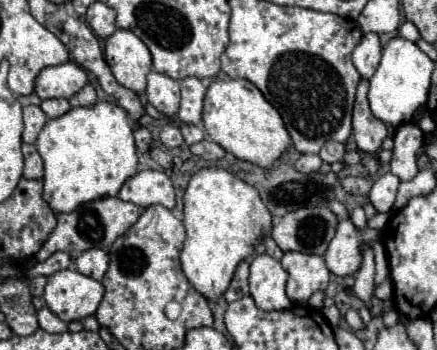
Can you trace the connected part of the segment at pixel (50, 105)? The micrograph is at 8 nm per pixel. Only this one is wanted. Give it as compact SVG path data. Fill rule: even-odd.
M50 98L50 100L42 100L40 108L48 118L58 118L70 110L70 104L66 98Z

